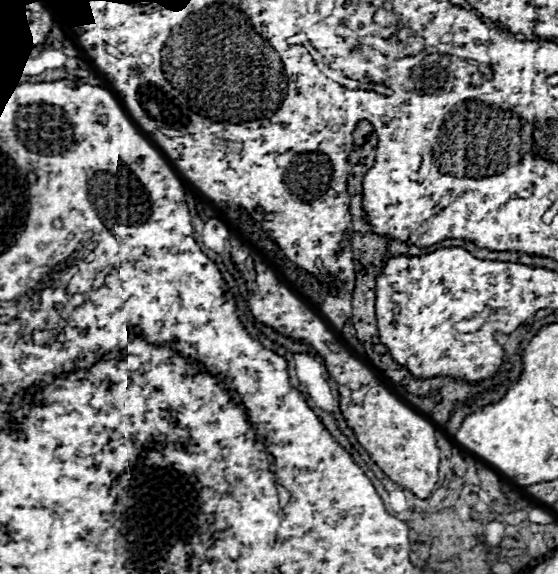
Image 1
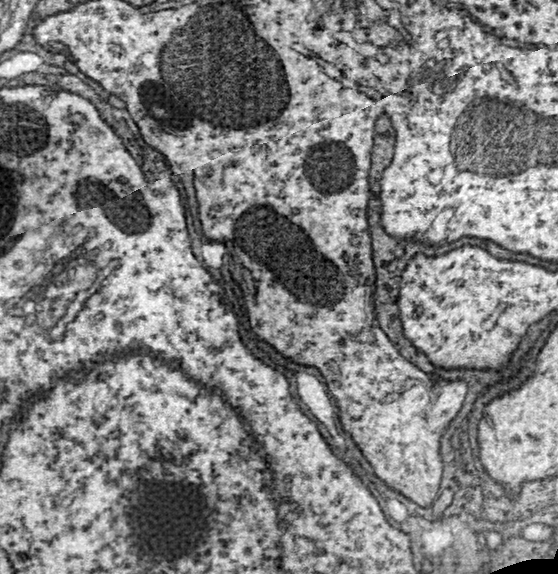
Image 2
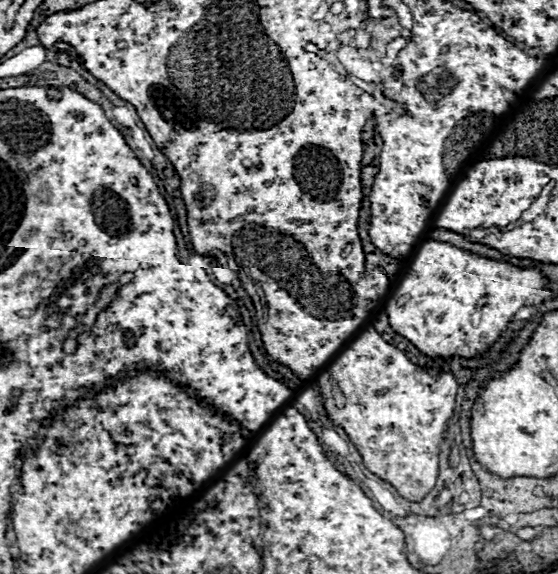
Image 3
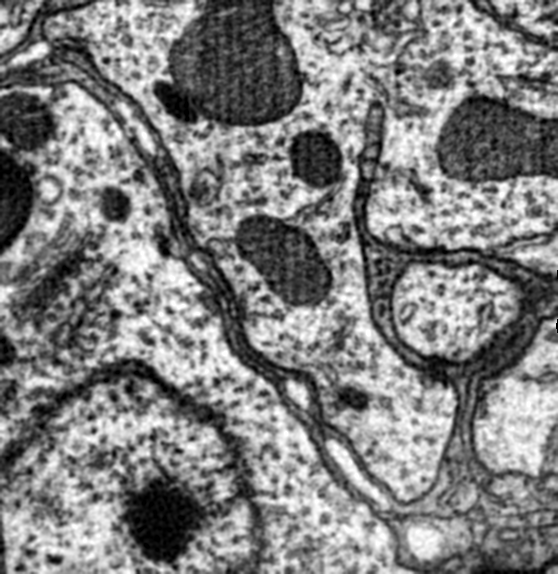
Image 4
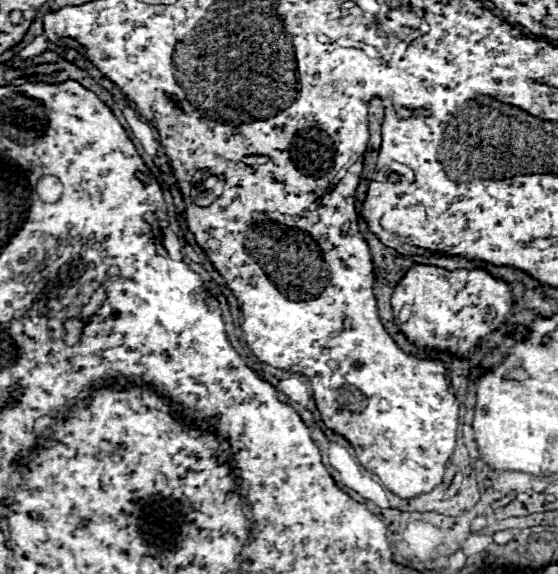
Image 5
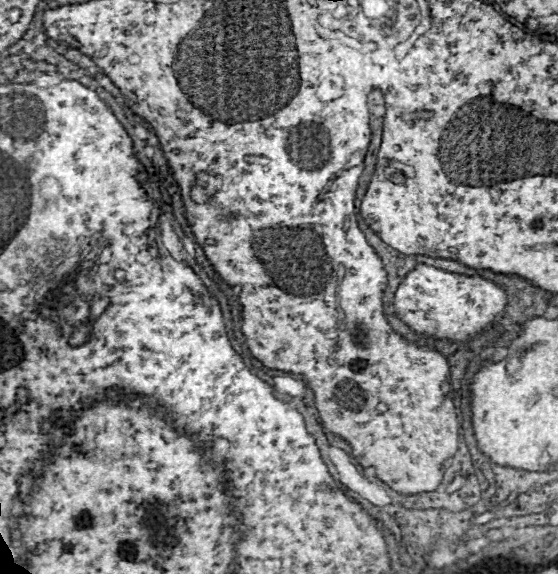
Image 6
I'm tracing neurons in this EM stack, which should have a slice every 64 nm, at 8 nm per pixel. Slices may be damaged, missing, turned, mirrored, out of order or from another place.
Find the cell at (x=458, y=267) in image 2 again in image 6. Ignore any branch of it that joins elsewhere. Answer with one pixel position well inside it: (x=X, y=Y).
(x=455, y=307)

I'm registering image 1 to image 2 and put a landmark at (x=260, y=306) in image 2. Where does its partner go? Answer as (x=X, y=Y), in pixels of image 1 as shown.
(x=260, y=288)

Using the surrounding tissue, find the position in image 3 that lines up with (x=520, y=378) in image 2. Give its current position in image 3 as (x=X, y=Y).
(x=509, y=372)

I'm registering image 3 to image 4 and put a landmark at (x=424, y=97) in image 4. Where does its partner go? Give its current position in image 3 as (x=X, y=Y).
(x=424, y=105)

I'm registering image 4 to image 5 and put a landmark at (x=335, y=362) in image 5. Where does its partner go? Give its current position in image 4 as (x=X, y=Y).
(x=335, y=362)

